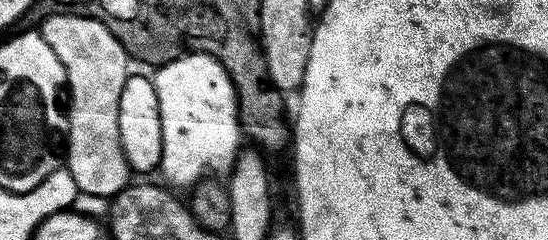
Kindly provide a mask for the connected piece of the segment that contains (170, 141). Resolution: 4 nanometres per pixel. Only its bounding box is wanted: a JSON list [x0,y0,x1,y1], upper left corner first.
[152,52,244,190]

